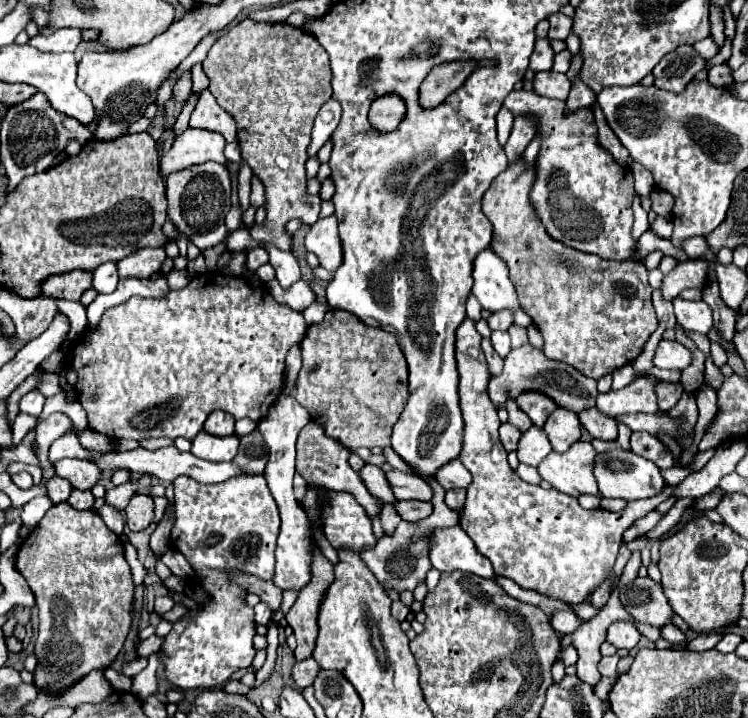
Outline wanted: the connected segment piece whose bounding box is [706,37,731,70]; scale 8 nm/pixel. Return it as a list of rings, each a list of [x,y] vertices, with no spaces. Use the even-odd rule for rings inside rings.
[[[727,37],[725,38],[724,46],[721,48],[721,51],[718,52],[713,58],[707,60],[706,69],[709,70],[717,64],[728,61],[731,56],[731,40]]]

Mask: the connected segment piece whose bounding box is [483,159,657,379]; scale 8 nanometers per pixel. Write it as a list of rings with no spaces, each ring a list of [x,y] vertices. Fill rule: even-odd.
[[[523,159],[517,161],[517,165],[509,165],[493,183],[491,187],[487,189],[487,193],[483,195],[483,213],[487,215],[487,219],[491,221],[493,225],[493,239],[491,239],[491,251],[501,257],[505,261],[505,265],[509,267],[509,279],[517,291],[517,299],[521,303],[521,307],[527,311],[527,315],[533,319],[533,323],[537,325],[537,329],[541,331],[543,335],[543,351],[545,351],[545,357],[549,359],[555,359],[555,361],[563,361],[563,363],[569,363],[571,367],[575,367],[579,373],[583,373],[585,377],[591,377],[591,379],[601,379],[603,375],[607,373],[613,373],[615,369],[623,367],[623,365],[629,365],[633,363],[641,353],[643,353],[643,347],[649,339],[649,335],[657,329],[657,317],[655,317],[655,309],[651,305],[651,287],[647,283],[647,267],[639,261],[607,261],[607,259],[601,259],[597,255],[587,255],[587,253],[577,253],[575,249],[569,249],[565,245],[561,245],[559,241],[553,241],[541,221],[537,221],[535,213],[533,213],[533,207],[529,203],[529,189],[533,187],[533,177],[535,177],[535,169],[525,169],[523,167]]]

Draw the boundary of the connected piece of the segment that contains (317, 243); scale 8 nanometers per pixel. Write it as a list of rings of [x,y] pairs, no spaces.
[[[335,215],[319,218],[310,227],[305,237],[305,247],[319,257],[319,263],[325,269],[335,271],[337,265],[341,265],[341,241]]]

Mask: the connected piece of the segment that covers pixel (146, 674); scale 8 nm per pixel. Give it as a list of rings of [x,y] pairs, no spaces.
[[[161,653],[149,657],[149,665],[132,678],[131,693],[141,701],[153,695],[157,690],[156,672],[161,665]]]

